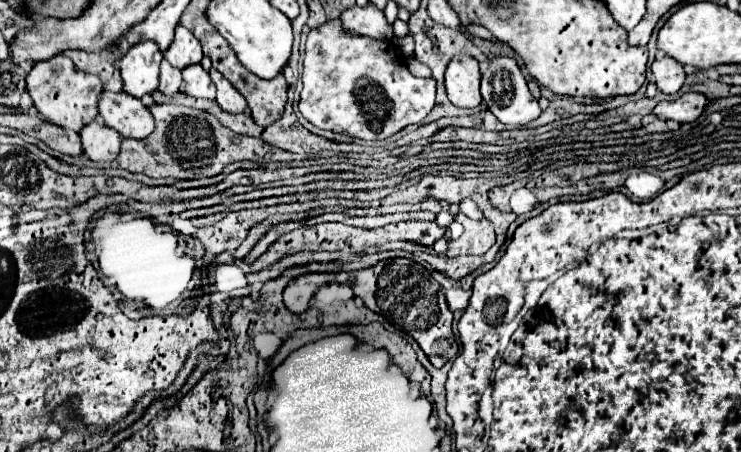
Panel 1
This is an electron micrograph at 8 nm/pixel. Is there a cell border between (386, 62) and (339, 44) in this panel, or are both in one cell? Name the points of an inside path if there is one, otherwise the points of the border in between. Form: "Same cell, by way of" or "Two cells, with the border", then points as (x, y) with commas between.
Same cell, by way of (363, 50)

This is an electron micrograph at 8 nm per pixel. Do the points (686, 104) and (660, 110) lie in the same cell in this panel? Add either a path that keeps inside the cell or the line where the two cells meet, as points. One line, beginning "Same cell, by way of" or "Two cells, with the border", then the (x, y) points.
Same cell, by way of (674, 110)

